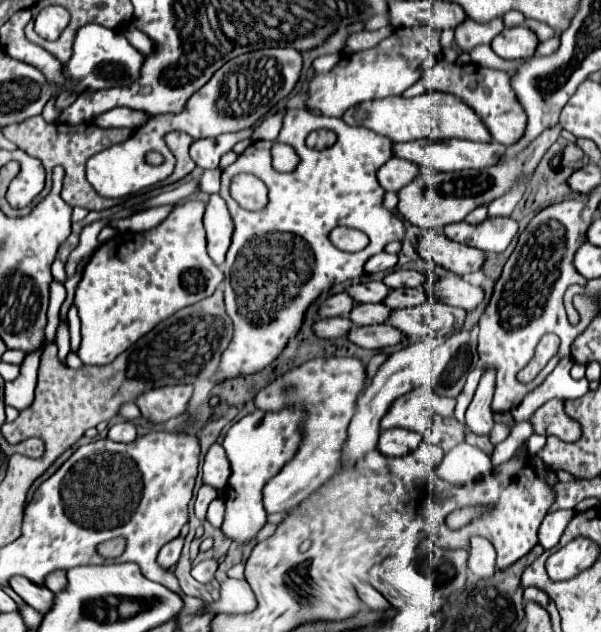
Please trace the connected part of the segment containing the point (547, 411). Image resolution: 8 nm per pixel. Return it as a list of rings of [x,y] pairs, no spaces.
[[[560,399],[544,403],[530,417],[530,421],[534,425],[534,433],[538,435],[558,435],[564,441],[576,441],[576,437],[582,433],[580,425],[564,413],[564,403]]]

